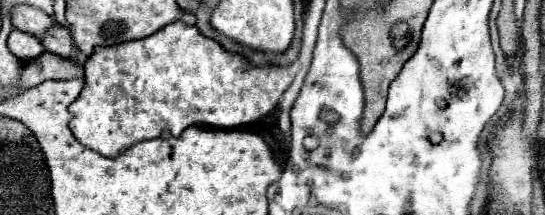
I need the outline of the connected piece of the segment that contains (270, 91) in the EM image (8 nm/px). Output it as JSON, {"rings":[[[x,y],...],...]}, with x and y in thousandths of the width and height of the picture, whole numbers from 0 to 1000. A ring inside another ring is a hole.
{"rings":[[[319,102],[272,177],[183,214],[172,233],[172,251],[154,288],[154,419],[143,465],[125,493],[132,530],[128,605],[158,688],[183,707],[187,726],[213,726],[250,660],[290,642],[301,605],[316,633],[330,633],[352,577],[437,595],[470,567],[503,512],[510,456],[536,381],[536,344],[528,344],[528,326],[528,307],[470,316],[444,260],[407,233],[400,195],[371,167],[360,121]]]}

